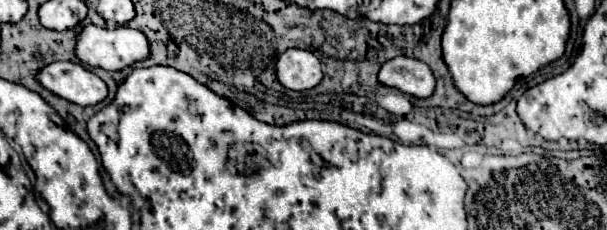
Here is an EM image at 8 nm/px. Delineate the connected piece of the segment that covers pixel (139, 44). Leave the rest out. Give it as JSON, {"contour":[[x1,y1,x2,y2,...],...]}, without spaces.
{"contour":[[95,24,83,26,81,34,75,38,75,56,89,66,99,66,103,70,123,70,131,66,133,62,145,60,149,56,149,46,147,38,129,26,119,26,119,28,99,28]]}

